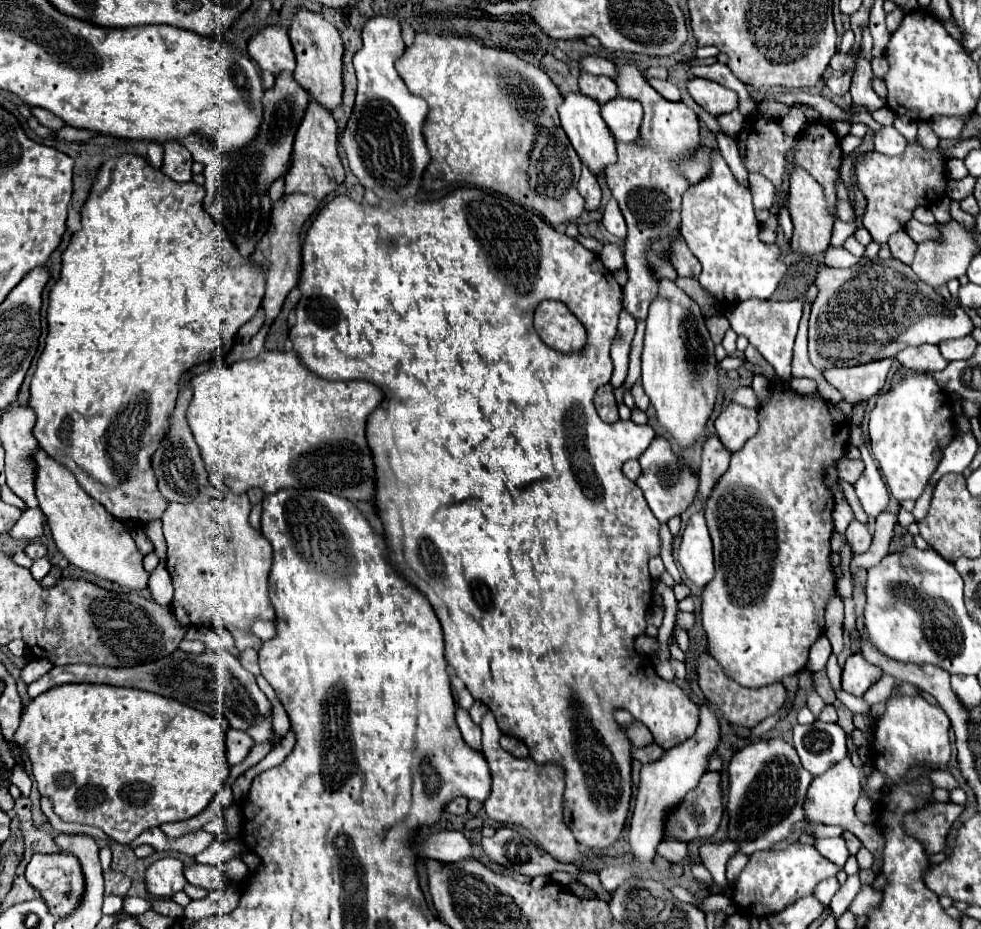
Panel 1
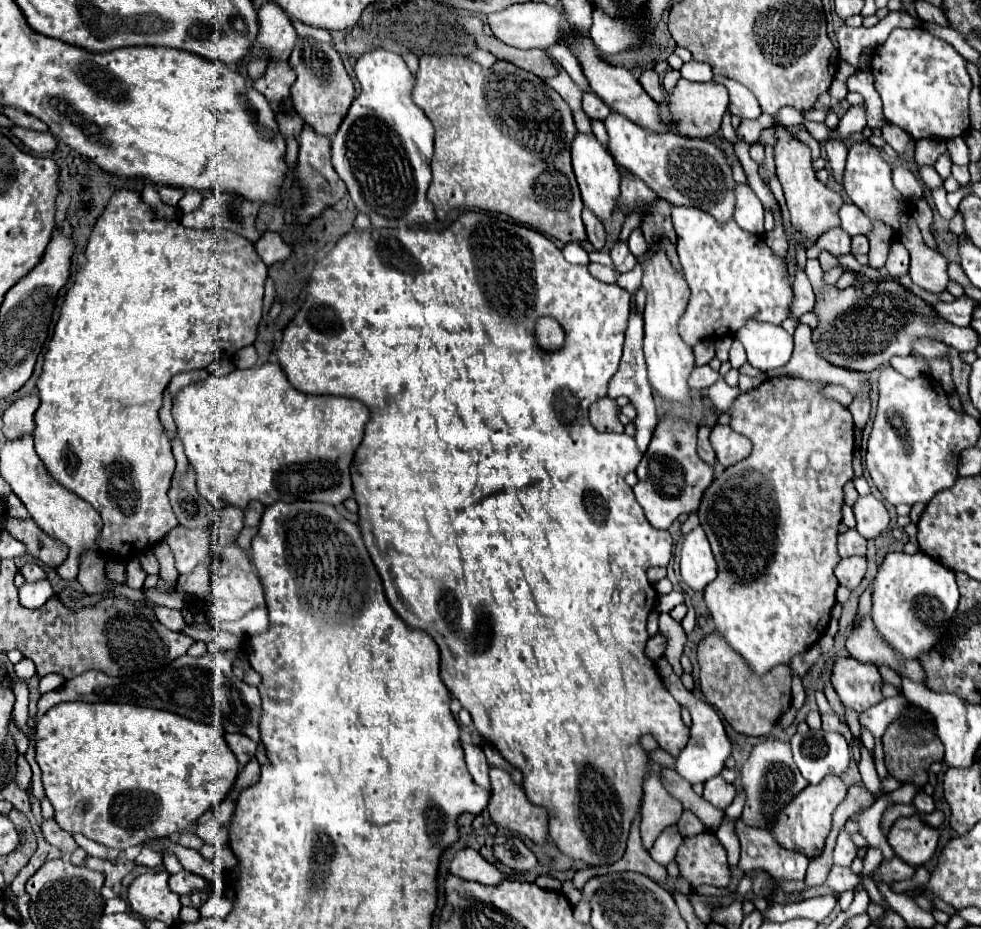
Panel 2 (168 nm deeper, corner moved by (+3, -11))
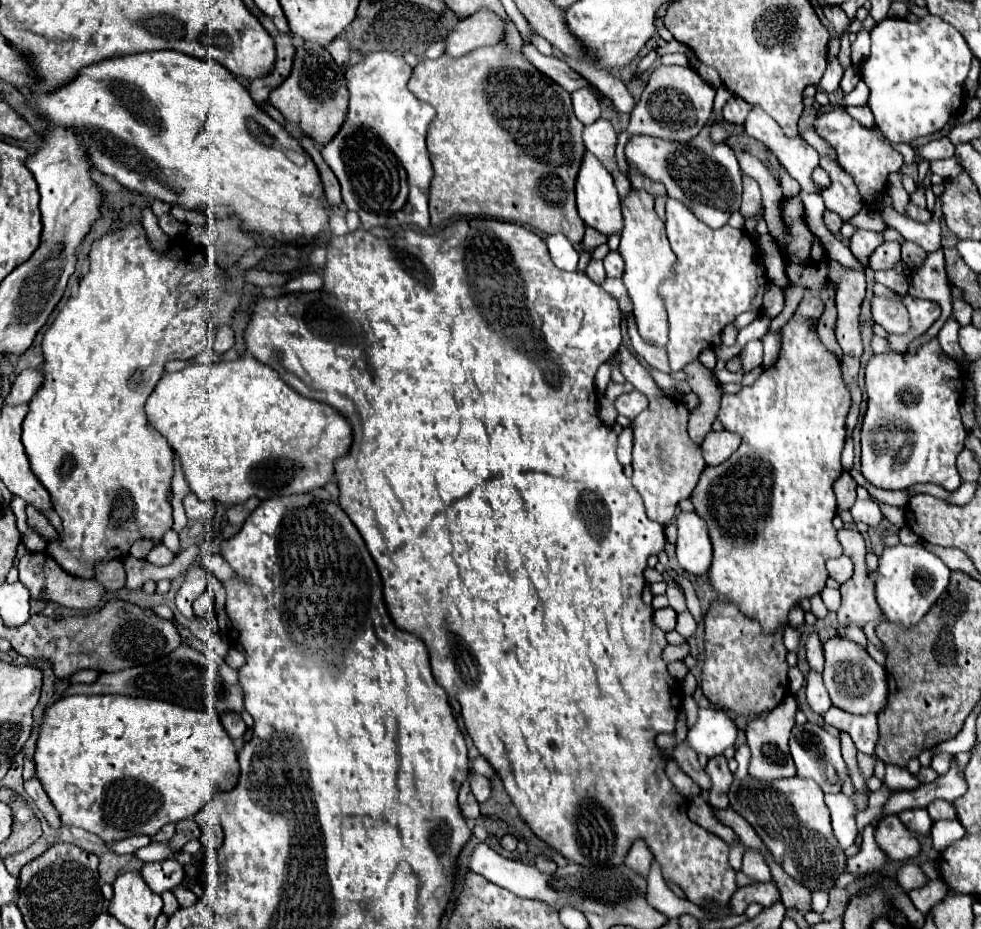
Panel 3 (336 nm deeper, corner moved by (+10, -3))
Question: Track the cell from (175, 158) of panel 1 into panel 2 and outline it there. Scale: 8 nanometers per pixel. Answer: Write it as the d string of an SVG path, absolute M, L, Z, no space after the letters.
M160 186L158 192L160 192L162 202L168 204L168 206L176 206L180 202L180 198L184 196L184 190L182 188L174 188L174 186Z

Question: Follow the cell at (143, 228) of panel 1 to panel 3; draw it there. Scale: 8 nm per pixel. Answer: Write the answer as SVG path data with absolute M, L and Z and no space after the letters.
M131 224L131 226L123 228L123 230L113 232L113 234L105 234L91 248L91 254L89 254L91 270L79 282L79 294L67 300L67 304L63 306L63 310L59 312L59 316L55 318L51 328L45 332L45 338L43 338L43 356L45 356L43 374L45 374L45 382L43 382L41 390L33 396L33 400L29 402L29 414L23 420L21 442L25 446L25 454L29 458L33 474L39 478L39 482L51 494L51 504L53 504L55 512L63 520L63 530L59 532L59 538L55 542L47 544L47 554L53 556L57 560L57 564L61 564L61 568L65 572L69 572L71 576L93 578L95 576L95 566L99 564L99 560L101 562L125 560L125 556L129 554L129 548L131 548L133 542L137 542L141 538L161 540L163 534L173 526L173 510L171 510L171 502L167 500L167 494L171 490L171 478L173 478L173 450L169 448L167 440L159 432L149 428L147 414L145 414L143 406L145 406L145 400L149 398L149 394L153 392L155 384L163 376L163 366L169 360L189 360L189 358L201 354L205 348L211 346L211 334L209 334L211 328L221 326L221 324L231 324L231 314L233 314L235 306L239 304L241 292L235 290L233 284L227 280L227 272L217 262L217 254L219 252L210 251L210 254L204 254L205 260L211 264L216 263L221 268L203 266L203 270L199 270L197 266L193 266L189 262L177 260L177 258L173 258L169 254L155 252L151 248L149 240L145 238L145 230L143 230L141 224Z

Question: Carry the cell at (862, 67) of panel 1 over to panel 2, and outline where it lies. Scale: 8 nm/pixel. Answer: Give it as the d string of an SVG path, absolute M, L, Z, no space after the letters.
M890 12L880 24L876 24L872 28L842 26L836 32L838 54L842 60L846 60L854 68L858 68L864 48L876 48L876 46L884 44L894 28L914 28L920 24L922 24L920 18L914 18L904 12Z

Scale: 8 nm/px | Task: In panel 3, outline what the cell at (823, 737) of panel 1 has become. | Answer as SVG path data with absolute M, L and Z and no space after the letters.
M807 722L805 726L799 726L799 724L793 726L789 746L791 746L791 756L793 756L799 778L815 780L825 792L839 792L841 790L841 786L847 778L847 768L845 768L845 762L841 756L839 738L829 734L825 728Z

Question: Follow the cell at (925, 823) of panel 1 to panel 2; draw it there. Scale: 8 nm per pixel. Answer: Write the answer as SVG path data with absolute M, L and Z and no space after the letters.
M918 814L898 818L888 832L888 844L894 848L896 856L914 868L926 864L934 856L938 838L940 830L928 826Z

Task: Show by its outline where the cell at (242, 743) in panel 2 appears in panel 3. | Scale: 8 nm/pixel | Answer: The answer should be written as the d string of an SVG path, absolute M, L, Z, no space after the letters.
M227 712L225 716L221 716L221 724L227 730L227 734L233 736L233 740L241 740L247 730L241 714L237 714L237 712Z

